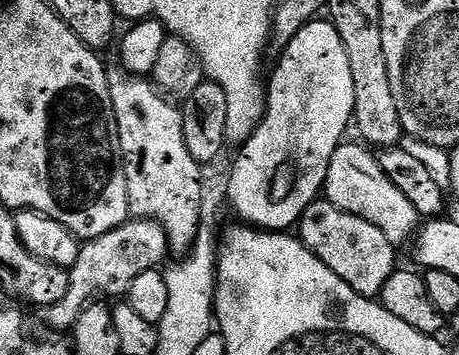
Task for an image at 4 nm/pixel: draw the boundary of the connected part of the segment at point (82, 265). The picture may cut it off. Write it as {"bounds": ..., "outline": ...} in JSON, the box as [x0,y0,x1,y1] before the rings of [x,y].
{"bounds":[39,218,169,332],"outline":[[[133,218],[118,229],[110,229],[110,233],[102,233],[102,237],[87,240],[68,271],[70,289],[66,289],[66,297],[58,305],[43,308],[39,312],[41,321],[56,331],[71,332],[88,305],[104,297],[100,295],[123,296],[142,273],[159,268],[169,255],[166,233],[153,219]]]}

